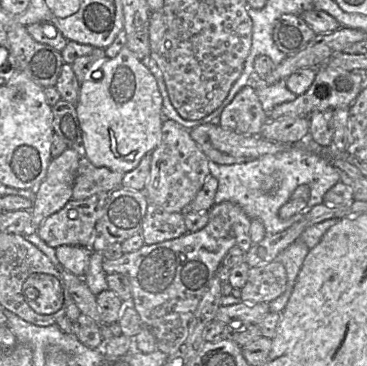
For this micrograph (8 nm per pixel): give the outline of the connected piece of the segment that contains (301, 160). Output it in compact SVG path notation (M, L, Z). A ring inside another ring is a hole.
M307 137L292 143L288 148L276 154L266 154L257 159L234 163L216 164L210 162L210 174L218 180L218 187L214 196L214 204L230 201L245 212L250 218L258 218L264 225L266 235L282 232L304 217L301 211L288 219L281 219L278 216L279 209L290 199L295 188L306 184L310 189L309 199L306 201L307 208L323 203L325 193L340 181L338 171L328 160L330 150L333 157L344 157L351 155L340 152L330 146L324 147L316 143L311 137ZM267 176L276 179L276 187L270 192L262 191L262 182Z

